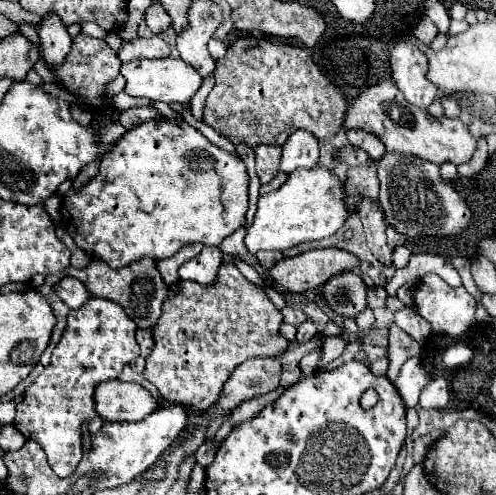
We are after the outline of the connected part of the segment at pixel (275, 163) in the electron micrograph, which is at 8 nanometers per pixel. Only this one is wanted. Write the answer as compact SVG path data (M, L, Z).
M257 146L255 156L257 156L257 174L261 178L261 184L269 184L277 172L279 172L279 164L281 164L281 146Z

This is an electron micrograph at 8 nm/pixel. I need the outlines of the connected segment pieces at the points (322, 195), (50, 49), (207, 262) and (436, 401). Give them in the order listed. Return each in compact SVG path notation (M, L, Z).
M303 168L289 174L289 180L275 192L259 196L257 214L247 230L245 246L249 252L287 250L301 242L323 240L335 234L351 216L347 208L347 192L339 176L331 168Z
M49 12L37 26L37 34L43 44L45 62L47 64L63 62L71 48L71 36L67 34L67 26L63 24L63 20L55 12Z
M203 248L199 256L195 256L193 260L185 262L179 268L179 278L207 284L215 280L215 274L221 264L223 264L223 254L219 248Z
M444 378L430 381L423 392L419 406L423 408L444 408L449 403L449 384Z

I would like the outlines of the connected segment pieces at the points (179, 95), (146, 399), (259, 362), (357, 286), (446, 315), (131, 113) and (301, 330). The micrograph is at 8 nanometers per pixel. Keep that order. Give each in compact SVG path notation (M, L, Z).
M139 58L133 62L121 64L121 74L127 80L125 92L129 96L151 98L151 100L159 100L165 104L189 102L193 98L193 94L199 90L199 86L203 84L203 78L197 74L197 70L191 64L183 62L181 58L161 58L161 60Z
M107 380L95 392L95 412L107 422L139 422L159 408L159 402L139 384Z
M251 358L251 362L243 362L243 366L239 366L239 370L231 374L227 386L223 386L219 402L205 414L209 418L215 418L223 412L235 410L247 398L277 390L279 376L281 362L277 358Z
M341 272L333 278L329 278L321 288L321 298L325 304L347 318L355 318L359 312L363 312L367 304L367 286L357 272Z
M427 274L417 282L417 292L415 292L415 304L419 308L419 314L427 318L433 326L435 332L449 334L453 338L461 336L469 326L475 324L475 310L477 310L477 300L463 288L451 288L443 278L437 274Z
M135 106L135 108L129 108L129 110L123 110L121 116L119 116L119 122L123 122L123 126L127 130L131 130L133 126L149 120L149 118L159 118L161 114L151 108L151 106Z
M303 322L303 324L300 324L297 327L297 332L296 332L296 341L299 343L303 343L305 341L311 340L313 336L317 334L317 328L315 328L315 324L313 322Z

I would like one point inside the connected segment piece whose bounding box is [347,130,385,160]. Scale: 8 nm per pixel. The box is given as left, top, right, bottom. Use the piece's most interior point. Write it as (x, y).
(369, 142)

